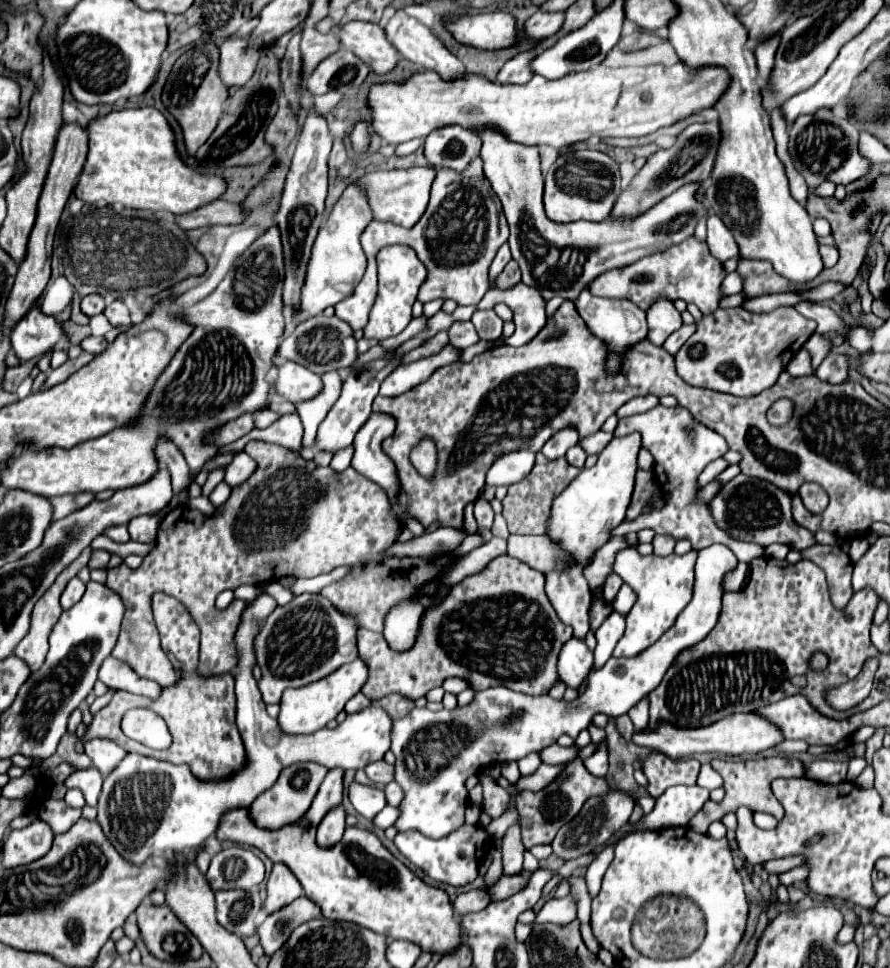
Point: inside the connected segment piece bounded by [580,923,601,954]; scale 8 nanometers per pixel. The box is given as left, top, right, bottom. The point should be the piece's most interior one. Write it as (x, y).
(586, 932)

